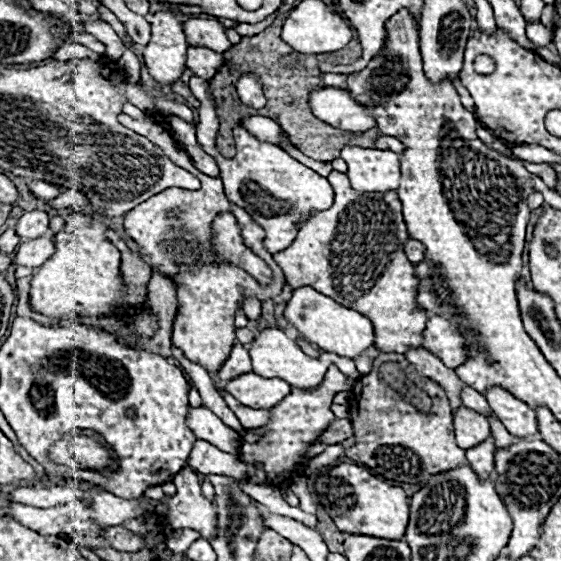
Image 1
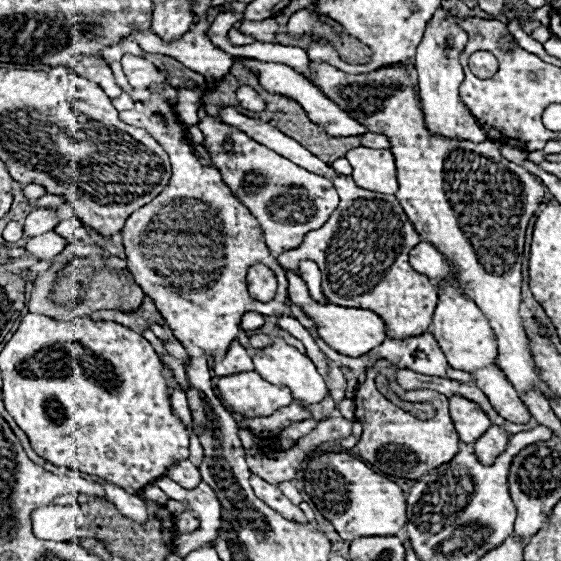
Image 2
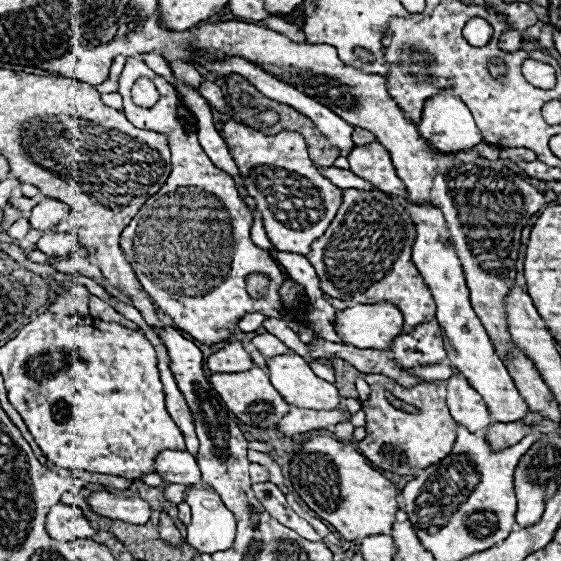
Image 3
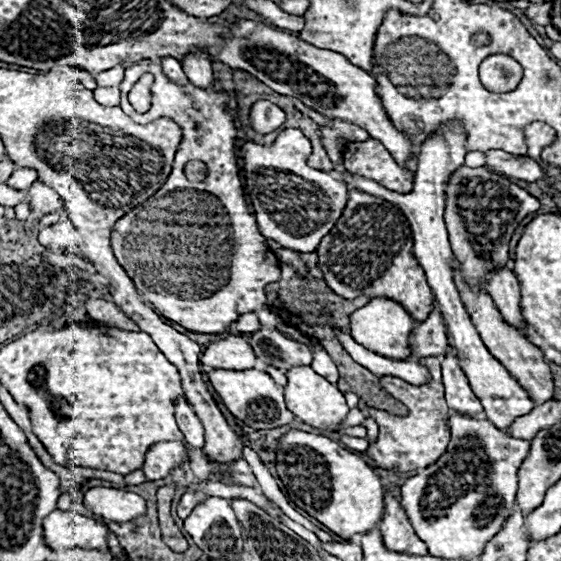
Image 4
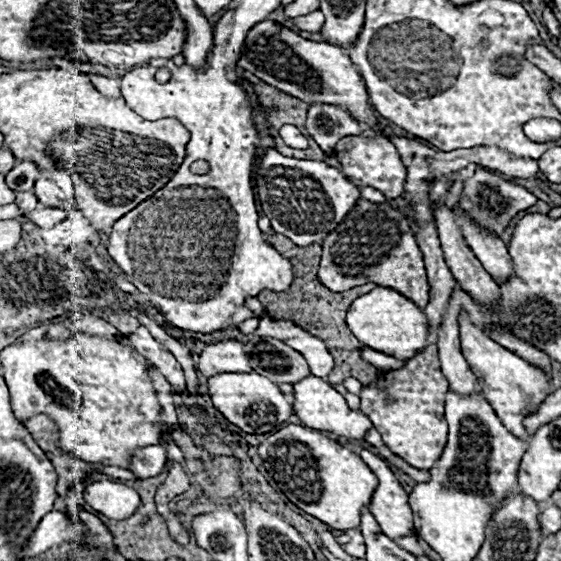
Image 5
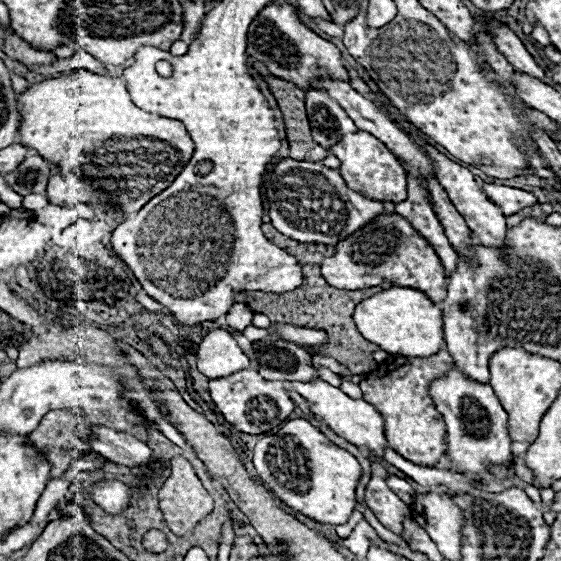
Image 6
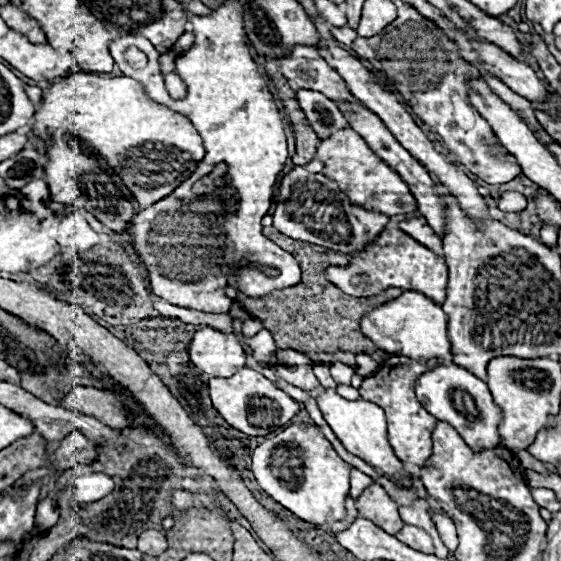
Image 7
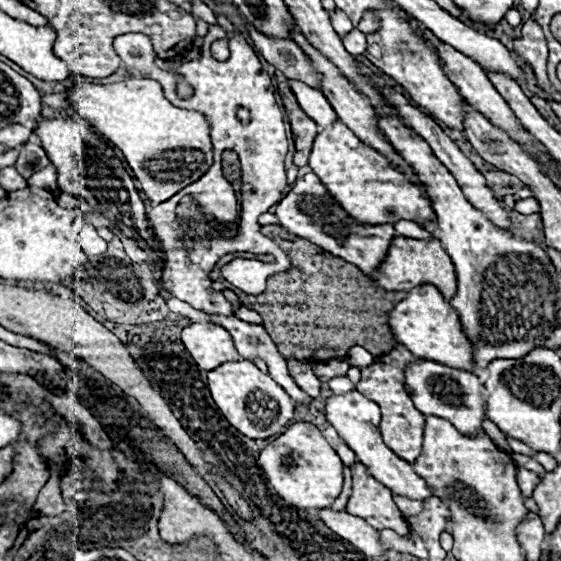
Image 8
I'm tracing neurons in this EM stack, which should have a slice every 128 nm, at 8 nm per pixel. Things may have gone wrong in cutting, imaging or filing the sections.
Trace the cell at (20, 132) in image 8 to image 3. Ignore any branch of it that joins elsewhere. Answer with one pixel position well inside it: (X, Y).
(0, 195)

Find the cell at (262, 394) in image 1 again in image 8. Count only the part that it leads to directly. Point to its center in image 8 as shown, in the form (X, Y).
(229, 384)

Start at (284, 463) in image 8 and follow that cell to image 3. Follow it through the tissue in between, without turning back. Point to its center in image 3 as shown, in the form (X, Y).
(332, 477)

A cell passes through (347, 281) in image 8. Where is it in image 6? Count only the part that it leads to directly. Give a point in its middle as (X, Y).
(314, 305)

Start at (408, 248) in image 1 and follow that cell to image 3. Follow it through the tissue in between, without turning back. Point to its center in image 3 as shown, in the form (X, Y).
(469, 349)

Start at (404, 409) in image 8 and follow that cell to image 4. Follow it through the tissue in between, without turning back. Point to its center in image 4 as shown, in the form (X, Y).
(407, 443)

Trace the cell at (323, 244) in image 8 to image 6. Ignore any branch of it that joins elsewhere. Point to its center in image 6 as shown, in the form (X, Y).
(301, 193)

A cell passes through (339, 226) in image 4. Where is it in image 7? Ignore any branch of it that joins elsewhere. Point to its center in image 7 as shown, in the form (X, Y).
(394, 260)

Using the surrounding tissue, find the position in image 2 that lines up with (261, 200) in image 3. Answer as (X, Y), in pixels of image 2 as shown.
(261, 200)

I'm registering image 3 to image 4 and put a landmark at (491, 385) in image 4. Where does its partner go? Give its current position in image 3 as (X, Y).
(493, 381)

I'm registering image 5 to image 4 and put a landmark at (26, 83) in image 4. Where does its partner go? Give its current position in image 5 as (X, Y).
(27, 81)

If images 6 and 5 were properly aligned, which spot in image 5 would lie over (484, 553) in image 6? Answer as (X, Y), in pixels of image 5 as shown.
(486, 553)

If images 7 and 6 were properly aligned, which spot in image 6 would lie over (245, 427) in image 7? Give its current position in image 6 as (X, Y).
(245, 429)

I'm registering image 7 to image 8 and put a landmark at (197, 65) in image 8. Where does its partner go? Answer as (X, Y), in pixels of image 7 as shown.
(190, 64)

